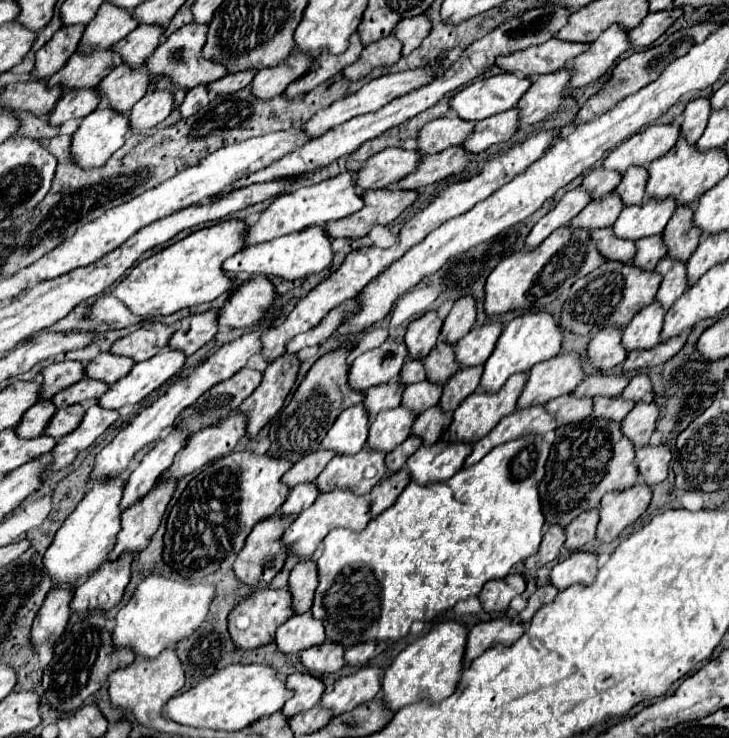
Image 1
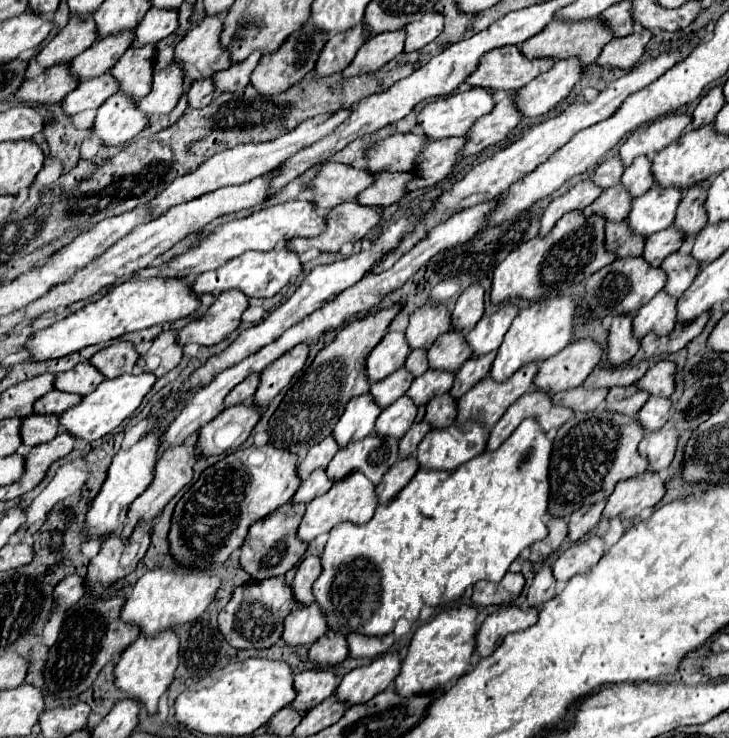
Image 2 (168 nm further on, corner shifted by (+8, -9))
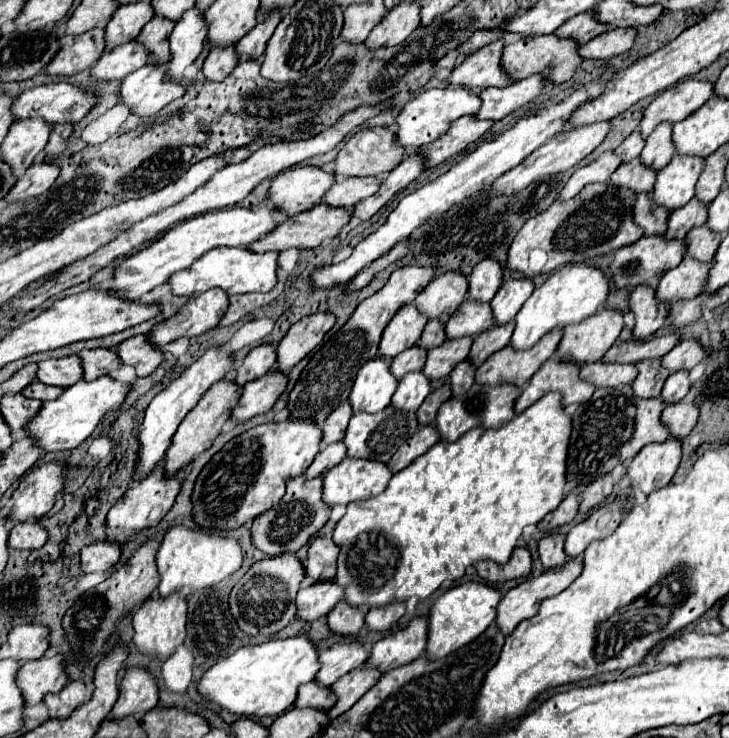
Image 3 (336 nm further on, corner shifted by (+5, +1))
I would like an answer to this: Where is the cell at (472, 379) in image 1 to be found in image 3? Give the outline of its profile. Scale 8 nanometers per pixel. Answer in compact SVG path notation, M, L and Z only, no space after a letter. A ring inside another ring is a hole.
M514 322L504 324L502 328L490 328L490 330L482 332L482 336L476 336L472 350L468 354L468 362L478 368L494 352L498 352L510 344L510 332L514 332Z

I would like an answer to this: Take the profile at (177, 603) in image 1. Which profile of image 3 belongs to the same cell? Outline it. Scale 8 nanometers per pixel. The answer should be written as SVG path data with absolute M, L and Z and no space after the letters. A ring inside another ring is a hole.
M184 526L170 528L170 532L166 532L156 554L160 582L154 594L158 598L166 598L168 594L178 590L194 592L194 590L210 588L222 582L224 578L232 576L240 568L240 564L242 564L240 544L226 532L206 532L202 528L186 530Z

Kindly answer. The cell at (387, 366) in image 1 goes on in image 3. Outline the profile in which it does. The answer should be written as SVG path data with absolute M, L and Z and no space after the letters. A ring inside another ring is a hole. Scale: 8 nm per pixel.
M406 304L404 308L398 310L398 314L386 326L384 336L380 340L378 354L382 358L392 360L396 354L412 348L420 340L420 334L426 322L428 320L418 312L414 304Z

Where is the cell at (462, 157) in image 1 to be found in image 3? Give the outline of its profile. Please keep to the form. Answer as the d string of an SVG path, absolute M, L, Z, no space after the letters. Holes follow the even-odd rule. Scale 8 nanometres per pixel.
M372 176L342 178L324 196L324 202L328 202L330 206L354 208L354 204L358 204L360 200L376 194L380 185L381 181Z

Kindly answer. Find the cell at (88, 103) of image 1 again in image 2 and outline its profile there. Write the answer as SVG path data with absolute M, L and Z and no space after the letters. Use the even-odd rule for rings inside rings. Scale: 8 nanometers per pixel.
M103 74L93 80L83 80L83 82L79 82L79 86L73 92L69 92L65 96L63 110L73 116L81 110L99 108L117 90L119 90L119 82L115 82L115 78L111 78L111 74Z

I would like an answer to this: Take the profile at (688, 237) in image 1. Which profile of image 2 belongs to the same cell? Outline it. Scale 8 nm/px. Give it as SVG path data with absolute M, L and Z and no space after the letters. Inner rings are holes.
M699 182L699 186L693 186L691 190L685 190L685 196L679 204L675 226L687 236L687 240L695 238L697 232L707 224L707 216L703 214L703 202L707 198L705 182Z

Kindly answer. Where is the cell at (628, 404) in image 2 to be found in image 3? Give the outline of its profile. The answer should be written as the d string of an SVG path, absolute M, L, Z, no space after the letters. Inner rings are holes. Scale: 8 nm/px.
M660 358L638 362L636 370L638 370L638 376L630 384L632 390L634 390L634 396L638 396L638 398L658 398L664 380L670 376L670 372L660 366Z

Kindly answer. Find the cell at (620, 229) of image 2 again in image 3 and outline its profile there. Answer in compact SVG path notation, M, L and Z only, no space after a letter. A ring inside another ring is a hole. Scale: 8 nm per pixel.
M650 194L636 196L634 208L634 224L638 224L644 230L644 236L660 236L666 232L666 208L654 208L650 204Z

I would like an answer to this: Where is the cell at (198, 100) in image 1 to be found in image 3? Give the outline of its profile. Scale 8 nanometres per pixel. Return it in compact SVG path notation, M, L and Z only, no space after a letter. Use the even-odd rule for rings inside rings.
M234 46L212 48L204 60L202 74L210 82L222 82L238 66L238 56L234 56Z

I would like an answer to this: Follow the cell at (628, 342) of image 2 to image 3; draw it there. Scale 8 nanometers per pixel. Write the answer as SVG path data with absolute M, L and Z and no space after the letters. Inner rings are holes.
M638 286L630 294L630 312L636 318L636 324L632 328L634 340L646 340L656 330L660 330L666 322L668 308L658 308L654 304L654 290L646 286Z

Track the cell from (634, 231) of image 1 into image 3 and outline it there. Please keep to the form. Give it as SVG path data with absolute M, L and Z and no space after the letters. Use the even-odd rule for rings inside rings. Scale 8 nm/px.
M674 156L672 162L656 176L656 184L650 194L652 202L670 212L686 206L694 198L694 186L702 168L704 162L694 156Z

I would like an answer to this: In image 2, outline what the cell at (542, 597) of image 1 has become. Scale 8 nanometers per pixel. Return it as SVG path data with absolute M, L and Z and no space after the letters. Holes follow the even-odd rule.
M543 566L533 580L533 586L529 588L529 606L541 606L547 600L551 600L557 594L557 582L553 578L553 572L549 566Z

